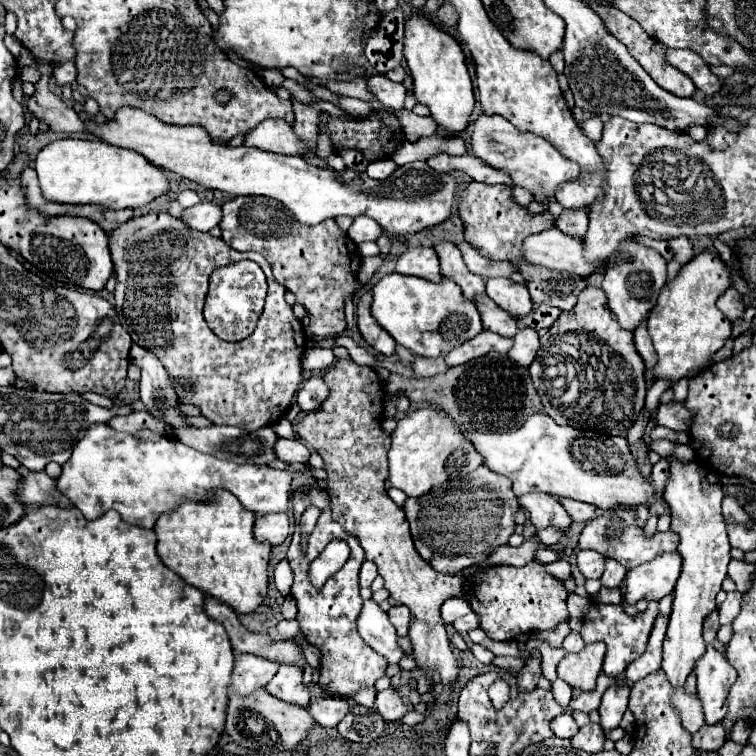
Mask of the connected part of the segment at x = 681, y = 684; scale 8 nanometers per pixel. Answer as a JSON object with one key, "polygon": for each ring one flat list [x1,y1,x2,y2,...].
{"polygon":[[669,456,669,478,663,490,663,498,669,502,673,512,671,530,679,534,679,554,683,556,683,572,675,586,675,602,671,612,671,622,667,628,667,636,663,642,663,672,667,680,675,688,673,692,673,708,681,718,681,724,687,732,695,734,703,724,703,706,697,694,685,692,685,680,693,672,695,662,705,652,703,642,703,620,717,606,715,596,721,590,721,582,727,576,729,564,729,540,725,530,725,518,721,514,723,488,719,484,711,484,707,480,707,468,699,468,695,460,681,462,675,456]]}

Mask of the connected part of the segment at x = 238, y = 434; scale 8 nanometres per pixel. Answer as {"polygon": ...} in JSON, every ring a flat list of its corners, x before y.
{"polygon":[[207,426,207,428,173,428,173,434,177,440,181,440,183,444,203,452,203,454,211,454,223,460,231,460,237,464,267,464,269,460,275,460,275,452,273,452,273,444,277,440,277,434,273,432,273,428,265,426,257,432,245,432,243,428,237,426]]}

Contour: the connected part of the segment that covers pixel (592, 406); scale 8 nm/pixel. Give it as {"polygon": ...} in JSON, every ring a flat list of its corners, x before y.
{"polygon":[[585,288,573,312,563,312,549,332,541,336,541,348,529,372,545,414,559,426,617,436,635,424,645,404,643,358,635,350,633,334,623,330,609,312,601,288]]}

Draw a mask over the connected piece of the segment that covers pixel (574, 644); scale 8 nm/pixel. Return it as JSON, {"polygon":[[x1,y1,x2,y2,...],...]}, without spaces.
{"polygon":[[569,634,567,638,565,638,565,642,563,642,563,648,565,648,565,652,581,652,583,648,585,648,585,642,583,642,583,638,581,638,581,634]]}

